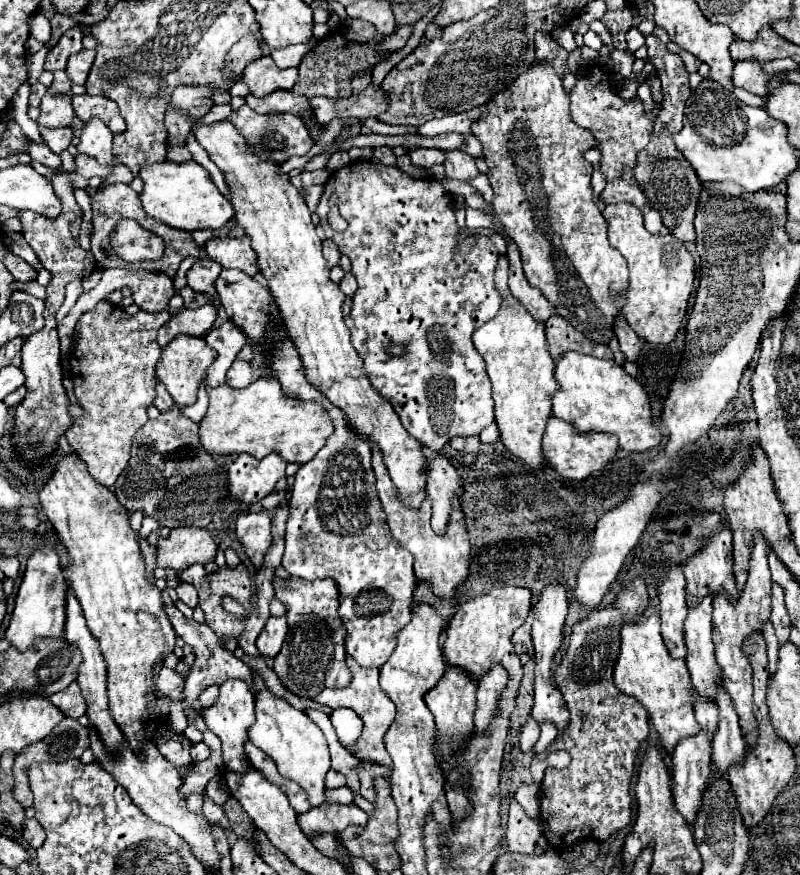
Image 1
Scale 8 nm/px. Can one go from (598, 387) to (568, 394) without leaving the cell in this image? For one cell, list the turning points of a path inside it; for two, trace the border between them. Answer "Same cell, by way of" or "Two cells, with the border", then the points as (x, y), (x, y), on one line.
Same cell, by way of (583, 393)

